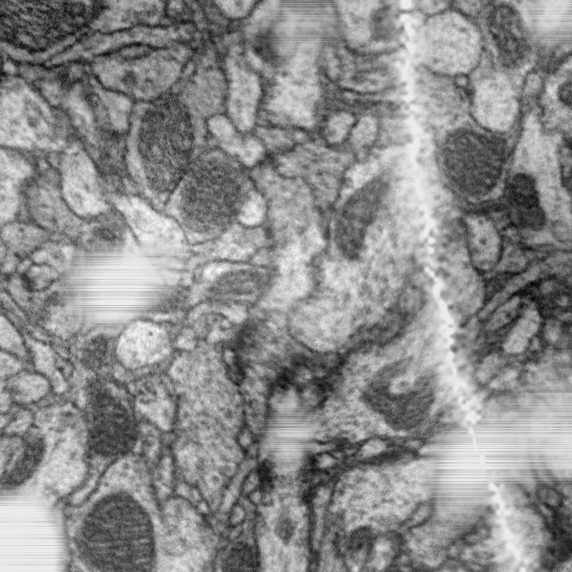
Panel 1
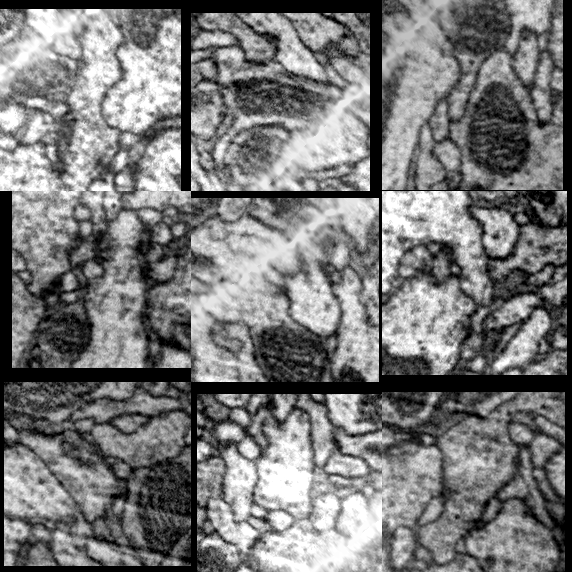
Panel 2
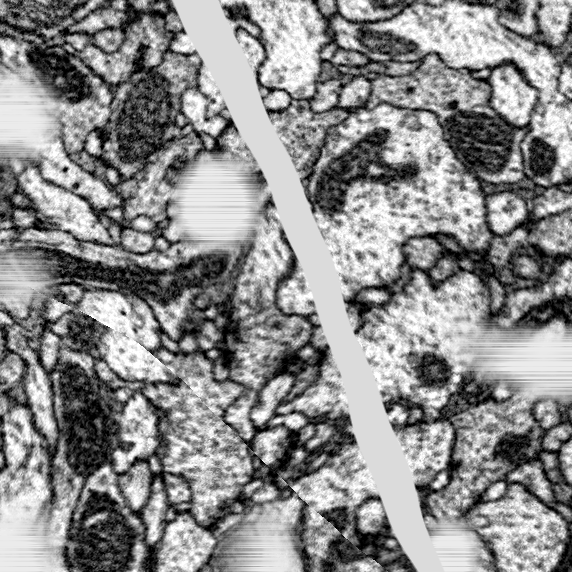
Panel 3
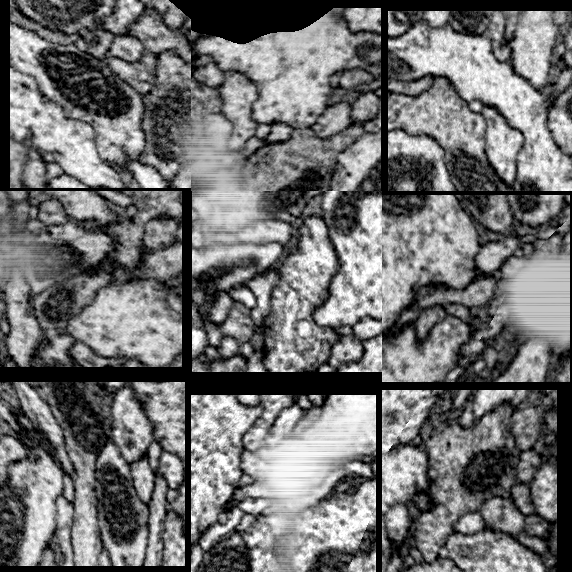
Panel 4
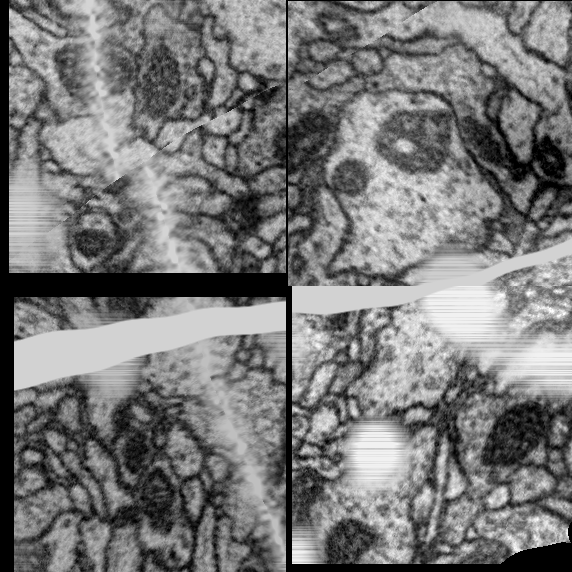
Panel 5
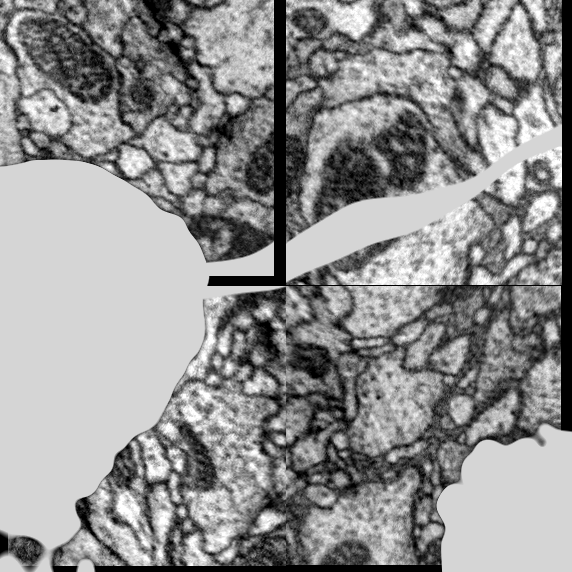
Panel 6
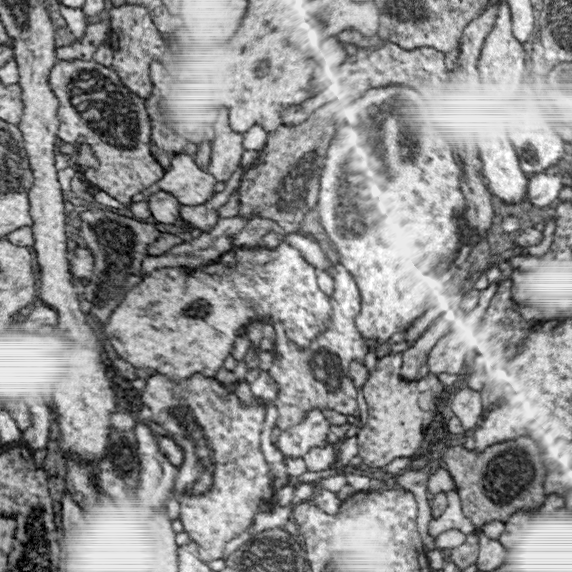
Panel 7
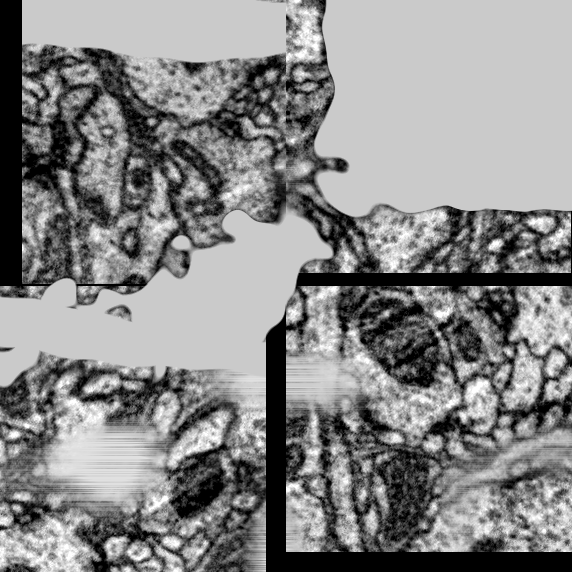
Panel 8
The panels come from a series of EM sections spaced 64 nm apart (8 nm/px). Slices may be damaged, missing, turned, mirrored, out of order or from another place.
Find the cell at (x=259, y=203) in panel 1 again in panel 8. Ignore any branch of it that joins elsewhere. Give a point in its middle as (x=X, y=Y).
(x=482, y=402)

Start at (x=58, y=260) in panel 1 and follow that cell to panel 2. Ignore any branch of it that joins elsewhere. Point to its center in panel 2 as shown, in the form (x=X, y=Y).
(x=259, y=95)

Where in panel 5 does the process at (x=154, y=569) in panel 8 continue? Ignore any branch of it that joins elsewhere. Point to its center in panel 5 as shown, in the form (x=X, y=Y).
(x=494, y=439)

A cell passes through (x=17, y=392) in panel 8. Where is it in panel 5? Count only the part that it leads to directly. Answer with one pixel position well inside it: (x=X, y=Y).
(x=320, y=326)

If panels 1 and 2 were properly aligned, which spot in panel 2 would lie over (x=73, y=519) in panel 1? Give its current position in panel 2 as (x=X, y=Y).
(x=455, y=123)

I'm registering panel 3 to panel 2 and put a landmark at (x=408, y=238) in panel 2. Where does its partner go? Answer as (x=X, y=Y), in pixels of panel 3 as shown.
(x=403, y=222)

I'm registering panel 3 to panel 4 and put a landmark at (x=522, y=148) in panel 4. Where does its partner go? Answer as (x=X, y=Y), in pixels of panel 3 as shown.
(x=536, y=106)

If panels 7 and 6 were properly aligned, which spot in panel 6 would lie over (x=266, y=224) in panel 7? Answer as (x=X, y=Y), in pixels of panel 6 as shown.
(x=243, y=191)

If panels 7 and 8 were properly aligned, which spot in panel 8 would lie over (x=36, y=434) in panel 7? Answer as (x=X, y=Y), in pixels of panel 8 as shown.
(x=57, y=157)

